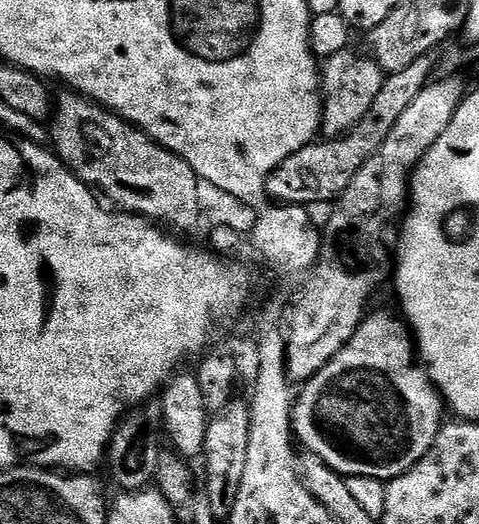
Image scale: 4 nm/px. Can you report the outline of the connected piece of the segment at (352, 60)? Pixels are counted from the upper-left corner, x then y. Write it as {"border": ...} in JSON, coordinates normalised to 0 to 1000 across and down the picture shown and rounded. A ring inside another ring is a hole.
{"border":[[[737,95],[710,99],[676,116],[670,139],[674,227],[668,258],[678,263],[727,260],[743,237],[758,233],[783,187],[791,187],[791,172],[800,172],[806,151],[808,139],[781,115],[762,103],[743,107]]]}

